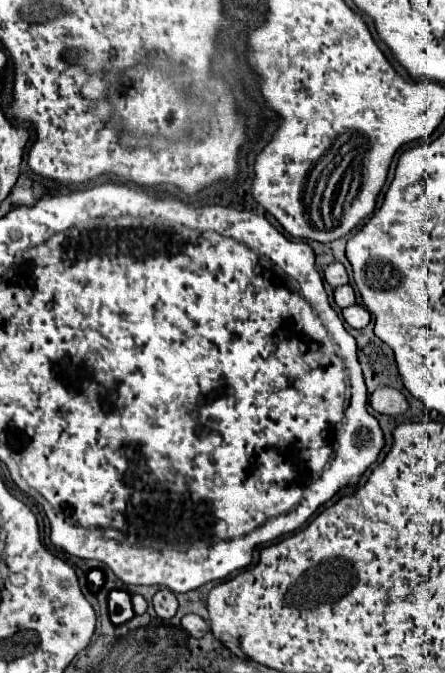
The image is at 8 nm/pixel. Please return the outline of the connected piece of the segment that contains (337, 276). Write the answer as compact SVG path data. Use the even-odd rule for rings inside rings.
M337 262L335 264L329 264L323 274L325 274L327 284L333 286L333 288L347 284L347 272L345 272L345 266L343 264L337 264Z

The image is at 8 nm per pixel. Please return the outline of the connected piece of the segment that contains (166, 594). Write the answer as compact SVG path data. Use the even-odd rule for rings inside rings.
M159 590L153 596L153 608L159 618L173 618L177 612L177 606L179 606L177 598L171 590Z

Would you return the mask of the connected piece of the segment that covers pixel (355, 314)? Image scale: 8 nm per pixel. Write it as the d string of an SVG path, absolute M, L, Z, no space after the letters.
M355 304L355 306L343 310L343 318L353 328L365 328L369 324L369 320L371 320L371 314L363 306Z

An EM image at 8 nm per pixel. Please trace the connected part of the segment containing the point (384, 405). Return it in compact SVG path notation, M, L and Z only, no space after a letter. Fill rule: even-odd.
M383 386L371 394L371 406L379 414L387 414L387 416L403 414L409 408L407 398L399 390L389 388L389 386Z

